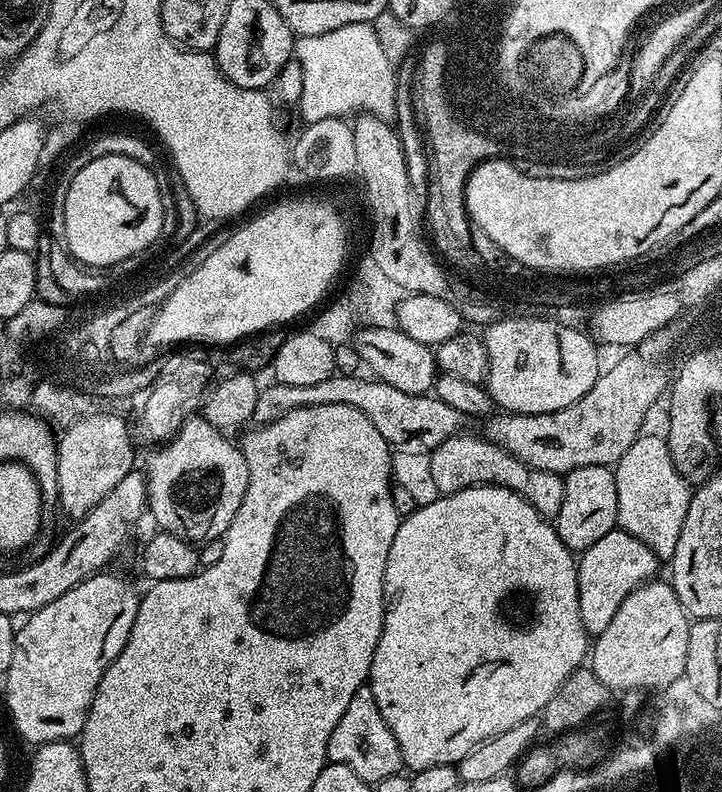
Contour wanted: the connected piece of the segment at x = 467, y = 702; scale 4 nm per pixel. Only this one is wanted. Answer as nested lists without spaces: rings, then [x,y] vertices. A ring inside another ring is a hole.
[[[483,484],[449,496],[440,494],[434,502],[417,507],[415,512],[401,519],[386,558],[384,625],[370,662],[366,686],[374,694],[374,702],[378,702],[382,722],[390,726],[390,734],[394,734],[398,742],[405,769],[417,772],[426,770],[426,766],[459,765],[460,760],[480,744],[510,730],[510,726],[518,726],[518,722],[539,717],[546,702],[558,694],[558,686],[562,686],[572,671],[585,663],[590,652],[590,637],[584,631],[578,614],[577,563],[577,557],[562,542],[562,538],[558,538],[555,527],[545,516],[538,514],[538,510],[521,498],[520,493],[499,488],[497,484]]]

